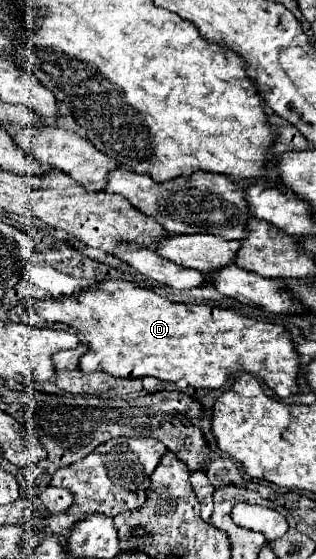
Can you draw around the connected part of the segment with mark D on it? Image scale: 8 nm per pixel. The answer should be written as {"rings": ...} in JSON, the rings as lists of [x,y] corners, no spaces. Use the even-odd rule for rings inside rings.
{"rings":[[[123,279],[103,281],[69,297],[41,299],[31,303],[31,309],[41,319],[65,323],[81,335],[89,347],[79,361],[79,369],[85,373],[105,371],[121,379],[151,375],[173,383],[187,379],[195,389],[221,389],[235,373],[247,371],[261,377],[287,403],[299,395],[299,353],[283,325],[257,321],[221,307],[173,303]]]}

